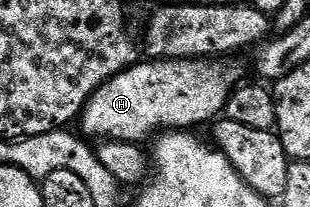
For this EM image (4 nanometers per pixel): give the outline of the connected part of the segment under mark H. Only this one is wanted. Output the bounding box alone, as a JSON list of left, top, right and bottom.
[80,58,240,144]

